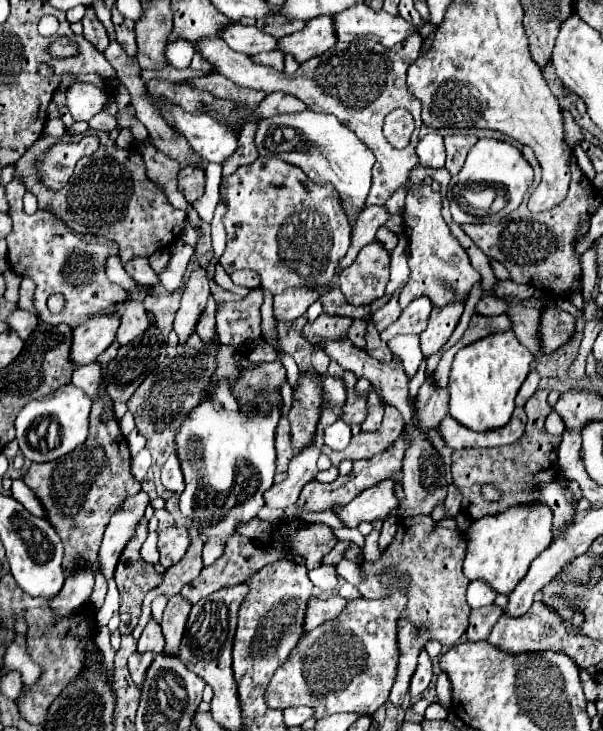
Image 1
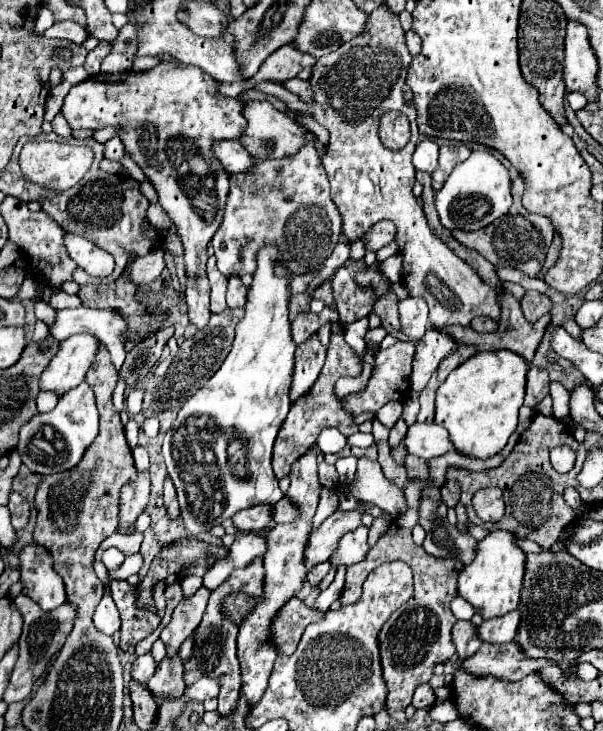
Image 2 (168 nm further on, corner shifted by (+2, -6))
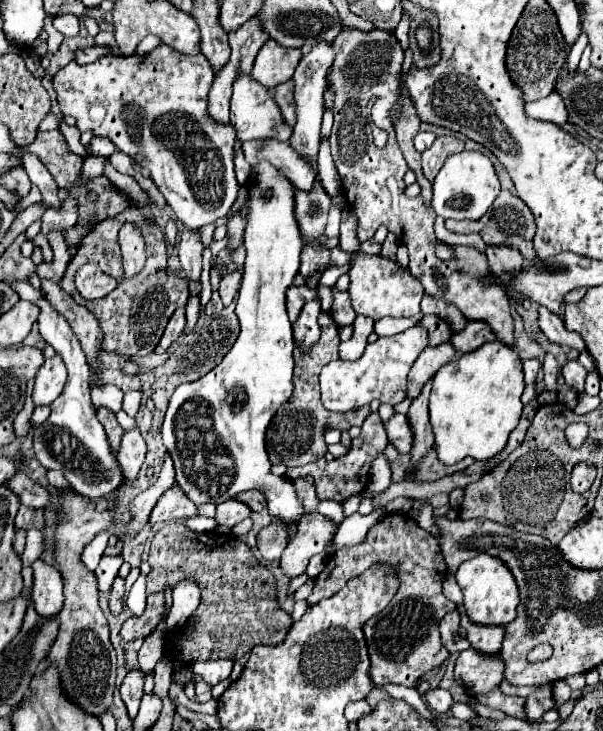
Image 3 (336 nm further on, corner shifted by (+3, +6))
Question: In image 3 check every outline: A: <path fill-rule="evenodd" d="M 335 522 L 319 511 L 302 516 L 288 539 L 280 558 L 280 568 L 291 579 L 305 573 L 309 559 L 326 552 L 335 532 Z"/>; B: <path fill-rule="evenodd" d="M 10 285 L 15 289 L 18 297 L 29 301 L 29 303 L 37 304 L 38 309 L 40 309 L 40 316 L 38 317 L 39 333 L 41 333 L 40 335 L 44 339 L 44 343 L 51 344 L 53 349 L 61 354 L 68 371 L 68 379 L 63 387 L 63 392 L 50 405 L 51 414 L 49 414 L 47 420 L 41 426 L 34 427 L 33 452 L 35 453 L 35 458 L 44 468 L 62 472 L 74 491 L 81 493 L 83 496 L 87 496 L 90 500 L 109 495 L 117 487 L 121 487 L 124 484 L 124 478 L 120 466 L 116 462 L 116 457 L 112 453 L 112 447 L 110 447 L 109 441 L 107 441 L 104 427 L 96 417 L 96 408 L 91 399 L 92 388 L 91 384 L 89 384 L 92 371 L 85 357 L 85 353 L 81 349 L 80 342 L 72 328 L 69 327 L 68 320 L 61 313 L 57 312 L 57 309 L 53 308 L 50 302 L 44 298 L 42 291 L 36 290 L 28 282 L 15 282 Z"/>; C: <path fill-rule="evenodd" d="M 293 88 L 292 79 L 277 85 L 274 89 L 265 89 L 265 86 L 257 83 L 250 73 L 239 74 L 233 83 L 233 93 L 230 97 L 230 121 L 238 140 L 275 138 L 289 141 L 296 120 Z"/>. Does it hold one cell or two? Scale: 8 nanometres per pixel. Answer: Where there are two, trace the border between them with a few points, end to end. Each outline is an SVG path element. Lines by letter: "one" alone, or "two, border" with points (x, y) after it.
A: one
B: one
C: two, border (270, 89), (269, 92), (276, 101), (282, 116), (291, 127)

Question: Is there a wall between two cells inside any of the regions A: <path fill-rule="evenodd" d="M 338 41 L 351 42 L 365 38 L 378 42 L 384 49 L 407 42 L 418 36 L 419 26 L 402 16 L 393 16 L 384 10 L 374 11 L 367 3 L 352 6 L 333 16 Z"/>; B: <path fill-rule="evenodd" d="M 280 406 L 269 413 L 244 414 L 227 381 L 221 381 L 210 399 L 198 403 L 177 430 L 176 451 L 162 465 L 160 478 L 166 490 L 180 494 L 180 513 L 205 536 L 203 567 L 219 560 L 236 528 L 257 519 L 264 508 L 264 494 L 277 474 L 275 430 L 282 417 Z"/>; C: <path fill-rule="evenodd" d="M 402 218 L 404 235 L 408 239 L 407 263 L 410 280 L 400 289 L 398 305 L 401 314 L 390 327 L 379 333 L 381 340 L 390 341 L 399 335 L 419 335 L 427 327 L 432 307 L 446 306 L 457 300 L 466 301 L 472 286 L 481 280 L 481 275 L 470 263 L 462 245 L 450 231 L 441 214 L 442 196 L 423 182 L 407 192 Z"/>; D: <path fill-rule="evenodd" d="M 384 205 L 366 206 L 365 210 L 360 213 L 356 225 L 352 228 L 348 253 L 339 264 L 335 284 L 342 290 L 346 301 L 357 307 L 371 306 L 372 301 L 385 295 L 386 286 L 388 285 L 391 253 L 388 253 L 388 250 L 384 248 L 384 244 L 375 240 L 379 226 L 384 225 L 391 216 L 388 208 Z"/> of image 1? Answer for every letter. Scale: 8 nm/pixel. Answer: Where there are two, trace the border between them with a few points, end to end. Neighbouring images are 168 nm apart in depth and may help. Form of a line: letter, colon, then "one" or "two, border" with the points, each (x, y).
A: one
B: two, border (175, 451), (178, 455), (184, 482), (184, 488), (179, 493)
C: two, border (433, 305), (425, 295), (420, 295), (401, 309)
D: two, border (374, 239), (355, 256), (349, 265), (338, 271)

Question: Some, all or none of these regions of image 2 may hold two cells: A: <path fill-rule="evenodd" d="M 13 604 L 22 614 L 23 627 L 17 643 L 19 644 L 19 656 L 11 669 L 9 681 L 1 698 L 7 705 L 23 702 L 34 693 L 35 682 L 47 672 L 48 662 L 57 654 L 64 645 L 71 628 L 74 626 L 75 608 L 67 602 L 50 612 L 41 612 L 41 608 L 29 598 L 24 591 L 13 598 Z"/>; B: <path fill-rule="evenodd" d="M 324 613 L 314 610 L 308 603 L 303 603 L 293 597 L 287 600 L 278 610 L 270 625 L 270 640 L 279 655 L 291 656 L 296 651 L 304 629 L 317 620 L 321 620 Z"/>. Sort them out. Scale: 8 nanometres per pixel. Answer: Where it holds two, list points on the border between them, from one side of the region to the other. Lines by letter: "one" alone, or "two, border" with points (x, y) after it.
A: one
B: one

